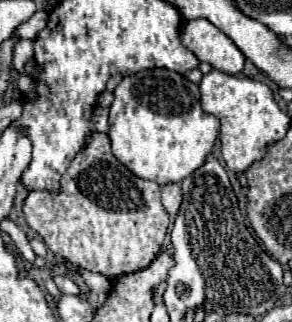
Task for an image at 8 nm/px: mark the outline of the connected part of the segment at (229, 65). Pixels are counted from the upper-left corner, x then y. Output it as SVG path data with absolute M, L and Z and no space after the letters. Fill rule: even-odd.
M198 18L188 20L184 30L180 32L182 44L196 54L198 60L212 64L212 68L226 72L226 74L238 74L244 68L244 54L238 50L238 46L212 22Z

